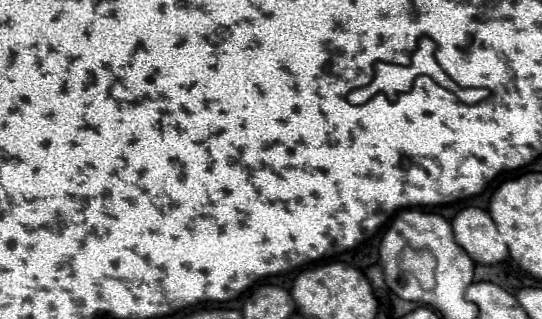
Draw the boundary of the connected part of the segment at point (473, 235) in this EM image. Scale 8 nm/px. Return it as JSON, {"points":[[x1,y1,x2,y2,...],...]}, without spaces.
{"points":[[464,208,452,220,454,240,476,264,498,264,508,258,508,246,496,230,490,214,480,208]]}

